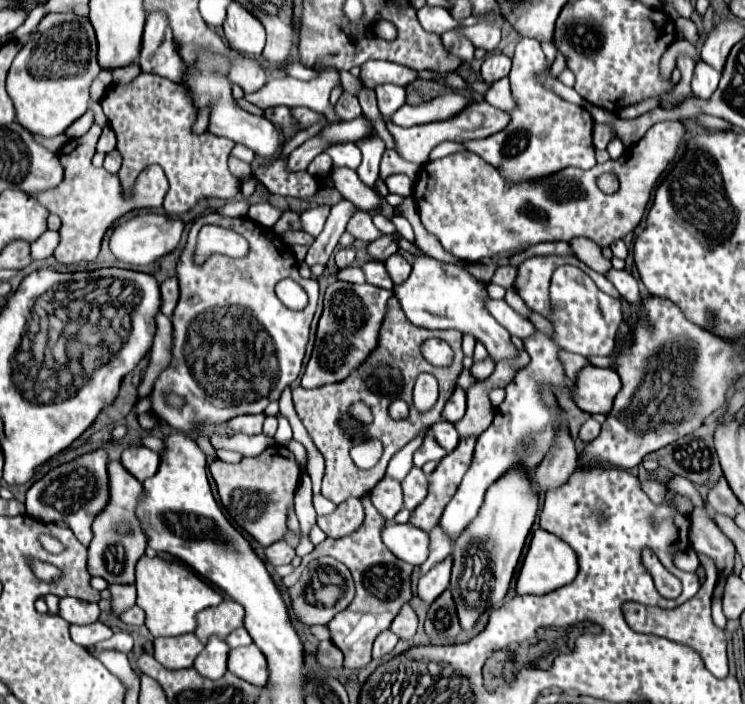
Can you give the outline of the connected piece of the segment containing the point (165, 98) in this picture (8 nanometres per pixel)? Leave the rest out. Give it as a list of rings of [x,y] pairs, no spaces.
[[[139,73],[129,85],[109,85],[101,107],[117,135],[117,151],[123,157],[119,177],[127,191],[145,167],[157,163],[167,173],[171,187],[163,203],[167,215],[183,215],[199,199],[233,199],[239,193],[239,181],[227,167],[227,157],[235,143],[207,131],[203,135],[191,133],[197,111],[181,85],[153,73]]]

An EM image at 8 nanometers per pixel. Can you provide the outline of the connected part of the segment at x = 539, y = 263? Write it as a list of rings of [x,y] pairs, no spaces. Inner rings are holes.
[[[545,255],[545,257],[531,257],[527,261],[523,261],[517,267],[517,277],[515,277],[515,291],[519,293],[519,297],[525,301],[525,305],[543,315],[549,313],[549,281],[553,271],[559,265],[575,265],[579,269],[583,269],[593,281],[595,285],[605,291],[611,297],[619,297],[617,289],[605,279],[605,275],[595,273],[593,269],[589,269],[585,263],[581,263],[575,255]]]

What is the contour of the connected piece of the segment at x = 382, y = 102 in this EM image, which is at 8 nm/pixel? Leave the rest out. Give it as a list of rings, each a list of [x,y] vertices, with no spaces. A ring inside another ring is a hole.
[[[377,85],[375,93],[377,93],[379,111],[385,117],[393,115],[393,111],[397,111],[397,107],[406,101],[405,87],[399,87],[399,85]]]

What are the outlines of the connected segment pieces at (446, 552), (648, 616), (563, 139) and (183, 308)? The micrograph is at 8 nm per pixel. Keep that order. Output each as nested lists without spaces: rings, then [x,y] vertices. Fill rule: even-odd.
[[[435,525],[433,531],[429,531],[429,557],[427,561],[419,567],[419,573],[427,573],[433,565],[437,565],[439,561],[447,559],[453,551],[453,541],[451,537],[441,529],[441,525]]]
[[[701,553],[697,557],[705,569],[705,581],[703,581],[699,593],[675,609],[661,609],[661,607],[649,607],[649,605],[635,603],[635,621],[637,621],[637,629],[663,629],[661,633],[657,633],[659,637],[667,637],[671,641],[693,647],[701,655],[705,667],[717,679],[725,679],[727,677],[727,639],[725,639],[725,633],[721,629],[717,629],[711,621],[711,595],[713,595],[717,579],[719,579],[719,573],[717,573],[717,567],[715,567],[711,557],[701,555]],[[639,621],[641,623],[653,621],[653,627],[643,627],[643,625],[639,625]],[[655,621],[661,621],[661,623],[655,625]]]
[[[521,39],[513,53],[513,67],[509,73],[511,91],[517,101],[517,107],[511,111],[511,123],[487,137],[467,141],[465,147],[495,169],[509,181],[537,181],[549,177],[565,167],[591,169],[595,167],[595,149],[591,141],[593,119],[591,115],[573,103],[557,97],[535,81],[535,73],[547,73],[547,61],[541,51],[541,45],[535,39]]]
[[[217,213],[203,215],[195,219],[195,223],[189,229],[187,245],[181,251],[179,263],[177,263],[177,277],[181,287],[181,299],[179,305],[171,317],[173,321],[173,359],[169,367],[159,375],[155,381],[155,387],[151,391],[153,407],[151,411],[165,419],[173,429],[179,431],[195,431],[197,423],[227,423],[229,419],[237,415],[249,415],[249,413],[263,413],[265,407],[271,401],[277,401],[281,391],[291,385],[303,365],[305,347],[309,339],[309,325],[315,315],[317,297],[319,297],[319,285],[315,279],[303,279],[297,271],[297,259],[293,255],[293,249],[273,231],[267,227],[261,227],[259,223],[247,219],[247,217],[221,217]],[[205,223],[213,223],[225,229],[233,229],[241,237],[249,241],[249,253],[241,259],[231,259],[227,255],[211,255],[201,267],[193,265],[193,249],[197,243],[197,233]],[[281,279],[293,279],[297,281],[305,293],[309,295],[309,303],[301,311],[287,309],[275,295],[275,285]],[[175,393],[185,399],[183,407],[171,407],[167,403],[167,395]]]

